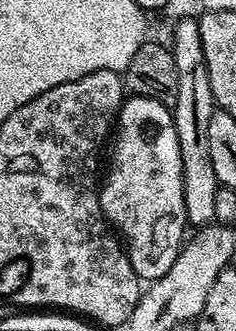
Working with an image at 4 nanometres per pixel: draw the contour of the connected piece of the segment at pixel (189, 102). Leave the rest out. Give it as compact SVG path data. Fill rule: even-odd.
M194 18L183 19L175 27L175 41L170 49L177 61L177 93L173 104L177 145L181 145L181 169L183 170L183 192L185 213L192 228L206 227L214 220L216 194L220 187L217 173L213 173L209 154L209 121L217 110L213 89L209 89L209 69L205 65L205 49L201 45L201 33Z

